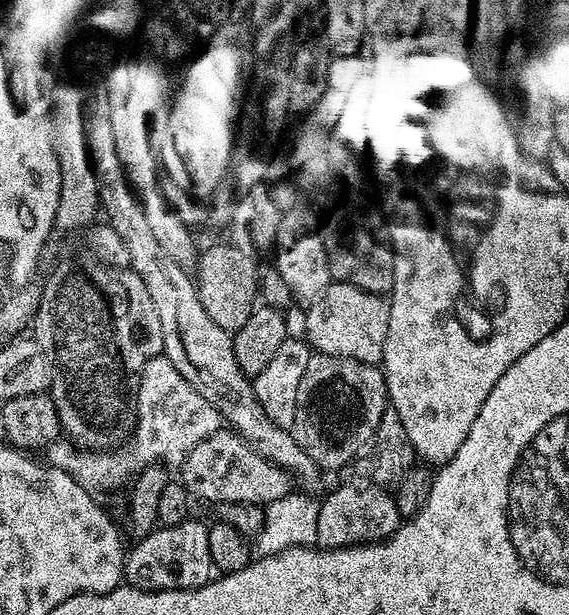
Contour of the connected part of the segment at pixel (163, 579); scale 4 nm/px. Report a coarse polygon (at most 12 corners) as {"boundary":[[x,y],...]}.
{"boundary":[[207,523],[139,537],[124,580],[147,592],[201,588],[214,576]]}

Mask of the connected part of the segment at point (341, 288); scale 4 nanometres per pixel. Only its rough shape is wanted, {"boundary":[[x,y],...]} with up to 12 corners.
{"boundary":[[332,282],[306,309],[316,352],[383,361],[390,303]]}

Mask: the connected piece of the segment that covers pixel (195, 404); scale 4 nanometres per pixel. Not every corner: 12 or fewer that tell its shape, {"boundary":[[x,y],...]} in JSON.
{"boundary":[[161,354],[140,372],[131,439],[48,445],[51,467],[105,498],[148,464],[183,465],[220,411]]}

